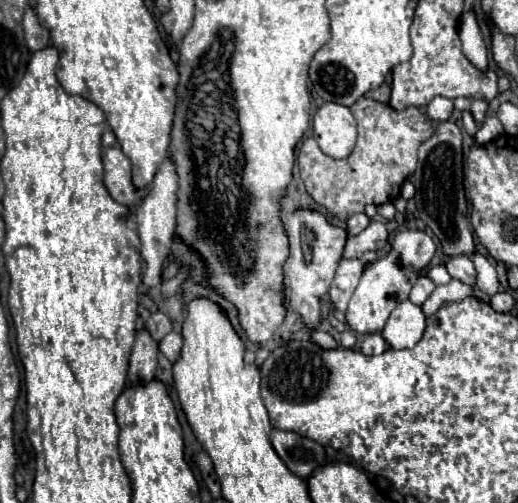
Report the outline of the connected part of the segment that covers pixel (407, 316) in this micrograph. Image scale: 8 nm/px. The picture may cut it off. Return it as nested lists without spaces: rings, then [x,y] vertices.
[[[405,300],[395,310],[393,316],[389,316],[385,328],[381,330],[381,336],[385,336],[385,342],[393,350],[413,348],[425,330],[425,314],[419,306]]]

